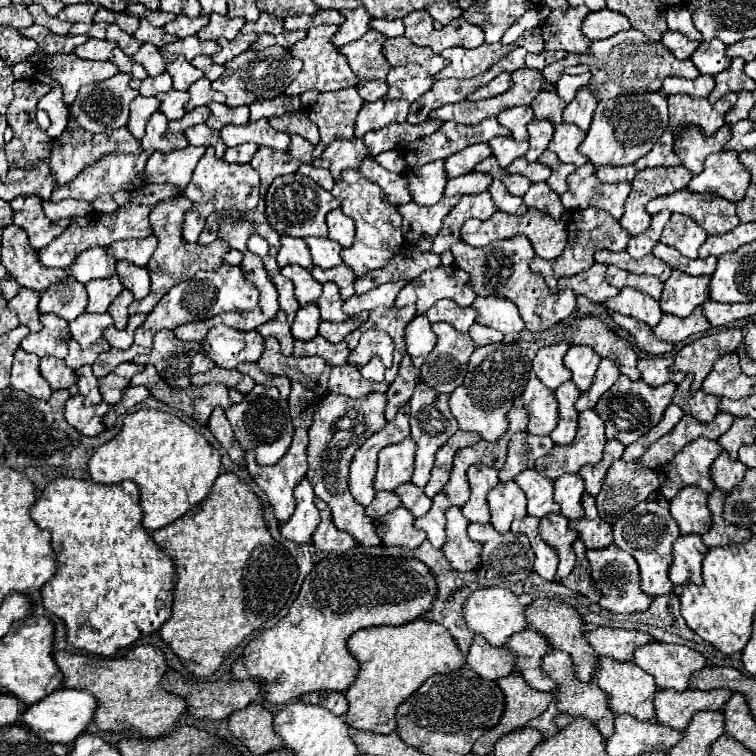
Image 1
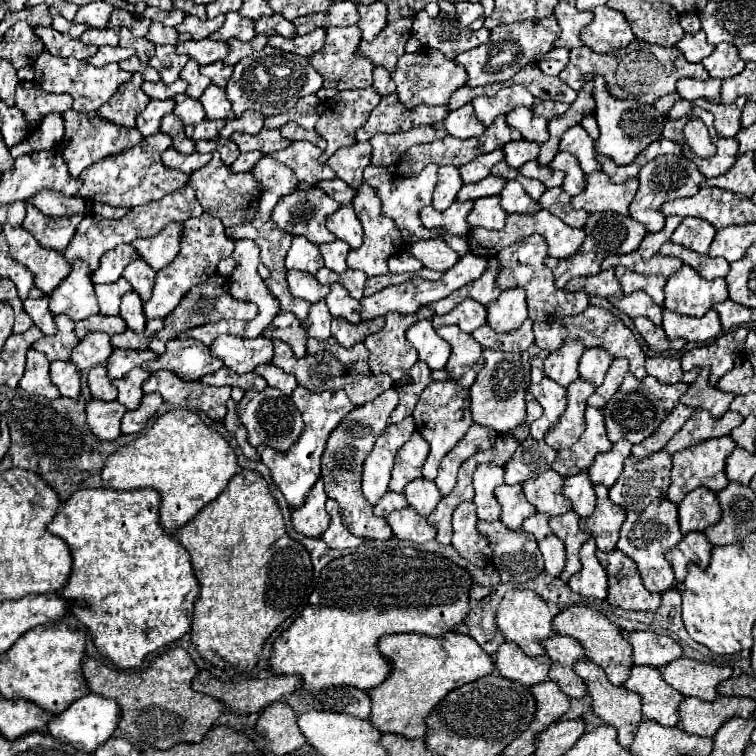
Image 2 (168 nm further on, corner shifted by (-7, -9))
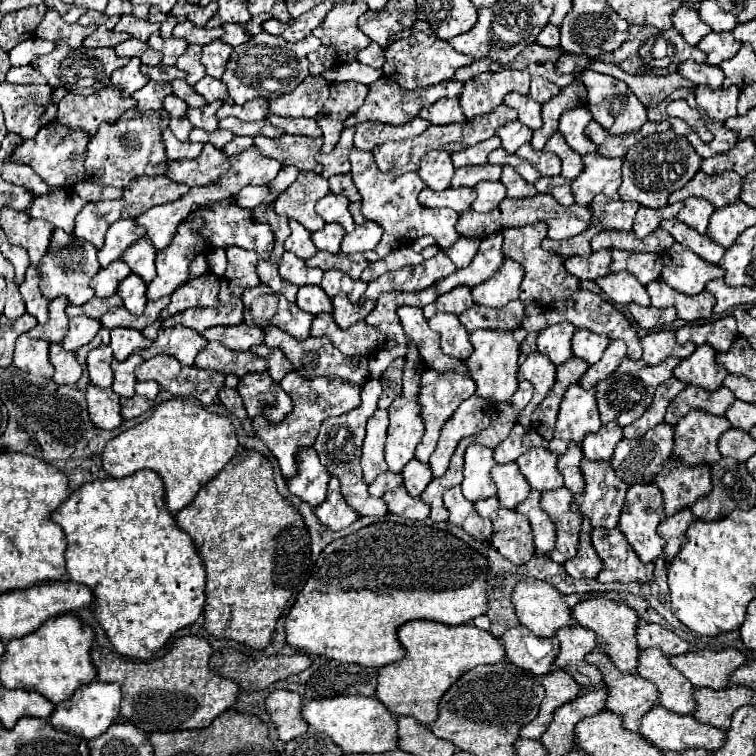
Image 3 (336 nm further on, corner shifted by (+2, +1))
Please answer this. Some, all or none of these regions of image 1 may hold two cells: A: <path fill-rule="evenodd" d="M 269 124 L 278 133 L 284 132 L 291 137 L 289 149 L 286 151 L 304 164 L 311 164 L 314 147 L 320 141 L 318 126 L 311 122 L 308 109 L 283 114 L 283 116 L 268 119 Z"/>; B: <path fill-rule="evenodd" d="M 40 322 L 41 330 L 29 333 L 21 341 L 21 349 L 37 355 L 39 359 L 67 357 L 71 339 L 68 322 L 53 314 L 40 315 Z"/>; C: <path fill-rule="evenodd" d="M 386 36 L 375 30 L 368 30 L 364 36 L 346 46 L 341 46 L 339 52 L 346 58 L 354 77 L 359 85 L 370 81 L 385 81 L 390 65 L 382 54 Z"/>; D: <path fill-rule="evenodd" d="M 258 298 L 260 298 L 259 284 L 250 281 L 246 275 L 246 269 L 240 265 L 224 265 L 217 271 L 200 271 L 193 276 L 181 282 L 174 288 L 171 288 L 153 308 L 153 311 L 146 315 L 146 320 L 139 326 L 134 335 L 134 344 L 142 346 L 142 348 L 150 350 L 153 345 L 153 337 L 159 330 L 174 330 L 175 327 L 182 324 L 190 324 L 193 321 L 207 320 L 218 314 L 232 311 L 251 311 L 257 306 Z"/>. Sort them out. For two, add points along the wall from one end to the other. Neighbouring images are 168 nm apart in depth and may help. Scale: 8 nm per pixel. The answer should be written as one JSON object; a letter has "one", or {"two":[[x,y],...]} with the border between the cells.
{"A":{"two":[[290,136],[297,134],[305,137],[314,146]]},"B":"one","C":"one","D":"one"}

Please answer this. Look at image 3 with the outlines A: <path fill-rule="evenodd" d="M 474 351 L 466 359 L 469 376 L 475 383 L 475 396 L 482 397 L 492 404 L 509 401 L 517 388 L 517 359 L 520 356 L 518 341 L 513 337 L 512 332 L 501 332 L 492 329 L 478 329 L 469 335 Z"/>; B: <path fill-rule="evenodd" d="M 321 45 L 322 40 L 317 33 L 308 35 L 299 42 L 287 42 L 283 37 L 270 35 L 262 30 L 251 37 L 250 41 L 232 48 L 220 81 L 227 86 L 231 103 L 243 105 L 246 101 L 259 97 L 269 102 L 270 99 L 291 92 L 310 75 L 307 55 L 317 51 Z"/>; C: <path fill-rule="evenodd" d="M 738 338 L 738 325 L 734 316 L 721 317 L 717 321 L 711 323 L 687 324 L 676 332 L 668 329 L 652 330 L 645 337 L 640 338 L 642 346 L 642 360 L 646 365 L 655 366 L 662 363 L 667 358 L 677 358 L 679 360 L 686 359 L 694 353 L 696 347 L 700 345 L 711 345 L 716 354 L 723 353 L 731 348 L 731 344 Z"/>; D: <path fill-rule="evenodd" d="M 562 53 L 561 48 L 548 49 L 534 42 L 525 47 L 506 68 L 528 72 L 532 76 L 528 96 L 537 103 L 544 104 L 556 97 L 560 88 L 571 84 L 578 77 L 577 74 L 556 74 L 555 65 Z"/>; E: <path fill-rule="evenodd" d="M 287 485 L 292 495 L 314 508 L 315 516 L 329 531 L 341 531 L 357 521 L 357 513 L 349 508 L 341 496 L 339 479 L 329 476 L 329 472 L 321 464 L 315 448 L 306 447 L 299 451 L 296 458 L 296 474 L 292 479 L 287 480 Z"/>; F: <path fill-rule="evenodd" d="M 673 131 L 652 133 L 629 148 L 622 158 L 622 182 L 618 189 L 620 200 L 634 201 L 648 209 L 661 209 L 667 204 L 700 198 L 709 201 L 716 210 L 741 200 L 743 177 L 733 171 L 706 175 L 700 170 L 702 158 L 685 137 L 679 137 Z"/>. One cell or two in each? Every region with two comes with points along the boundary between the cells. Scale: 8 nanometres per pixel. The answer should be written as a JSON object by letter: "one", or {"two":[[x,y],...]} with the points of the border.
{"A":"one","B":"one","C":{"two":[[675,332],[674,337],[679,344],[690,342],[696,346]]},"D":{"two":[[532,76],[542,76],[559,88]]},"E":{"two":[[331,477],[327,481],[324,499],[314,508]]},"F":{"two":[[700,170],[667,198],[668,203]]}}

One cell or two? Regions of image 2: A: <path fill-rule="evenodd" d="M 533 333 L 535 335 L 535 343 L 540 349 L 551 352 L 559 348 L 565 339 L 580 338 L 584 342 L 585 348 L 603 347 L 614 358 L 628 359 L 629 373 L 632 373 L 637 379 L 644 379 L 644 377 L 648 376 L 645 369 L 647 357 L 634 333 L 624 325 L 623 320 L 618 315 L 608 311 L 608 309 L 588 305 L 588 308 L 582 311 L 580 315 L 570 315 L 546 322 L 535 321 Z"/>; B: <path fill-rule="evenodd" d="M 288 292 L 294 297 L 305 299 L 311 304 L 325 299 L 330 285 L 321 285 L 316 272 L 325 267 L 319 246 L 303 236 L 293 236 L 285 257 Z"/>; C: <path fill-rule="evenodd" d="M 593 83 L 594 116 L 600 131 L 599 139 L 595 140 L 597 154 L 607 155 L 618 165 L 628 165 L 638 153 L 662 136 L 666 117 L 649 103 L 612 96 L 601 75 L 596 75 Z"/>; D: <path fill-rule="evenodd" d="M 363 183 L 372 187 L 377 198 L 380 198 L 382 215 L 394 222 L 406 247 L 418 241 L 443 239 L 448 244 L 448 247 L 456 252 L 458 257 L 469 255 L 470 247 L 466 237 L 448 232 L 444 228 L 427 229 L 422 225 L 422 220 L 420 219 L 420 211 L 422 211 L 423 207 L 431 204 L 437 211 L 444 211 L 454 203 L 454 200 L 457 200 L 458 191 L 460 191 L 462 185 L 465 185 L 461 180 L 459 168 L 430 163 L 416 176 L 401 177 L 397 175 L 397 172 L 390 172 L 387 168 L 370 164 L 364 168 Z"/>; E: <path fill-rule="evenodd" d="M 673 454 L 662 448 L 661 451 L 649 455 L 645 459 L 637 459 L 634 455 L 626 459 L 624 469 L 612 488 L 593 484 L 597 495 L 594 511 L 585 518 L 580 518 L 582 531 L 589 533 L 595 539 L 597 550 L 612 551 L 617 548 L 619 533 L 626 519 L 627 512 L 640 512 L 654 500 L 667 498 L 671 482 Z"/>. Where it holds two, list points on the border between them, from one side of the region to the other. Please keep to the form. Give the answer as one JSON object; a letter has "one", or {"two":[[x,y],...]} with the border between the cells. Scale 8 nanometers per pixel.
{"A":"one","B":{"two":[[287,270],[306,270],[315,276]]},"C":"one","D":{"two":[[439,166],[435,185],[431,203]]},"E":{"two":[[609,488],[609,498],[626,512]]}}

